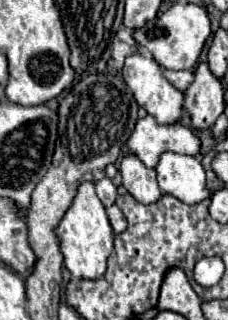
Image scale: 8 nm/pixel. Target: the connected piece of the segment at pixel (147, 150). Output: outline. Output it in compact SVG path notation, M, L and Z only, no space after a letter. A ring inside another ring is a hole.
M148 114L136 122L136 128L128 140L128 148L136 154L148 168L158 164L162 152L170 150L176 154L198 154L200 138L182 124L160 126Z

